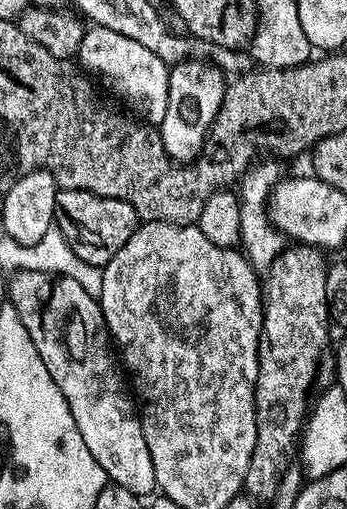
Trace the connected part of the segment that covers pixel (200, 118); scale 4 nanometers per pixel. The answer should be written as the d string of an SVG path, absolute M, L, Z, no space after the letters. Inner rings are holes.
M187 59L171 64L168 80L170 97L166 97L166 117L162 117L158 124L160 140L172 160L187 165L199 157L208 139L208 130L218 117L218 109L224 100L226 76L203 59Z

